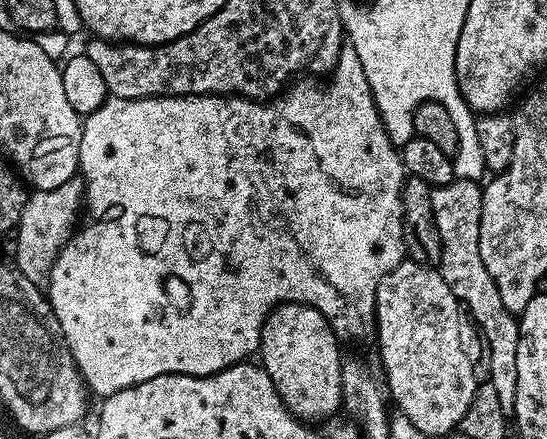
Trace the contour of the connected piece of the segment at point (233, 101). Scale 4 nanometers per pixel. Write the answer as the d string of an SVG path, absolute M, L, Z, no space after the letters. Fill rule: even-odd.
M351 47L343 48L338 62L334 65L334 72L329 74L330 85L317 85L314 79L298 79L289 87L282 90L277 97L269 99L251 99L249 97L236 97L233 95L195 95L192 97L141 97L140 99L120 99L119 97L107 96L106 102L96 111L85 114L82 123L82 138L80 139L80 151L78 152L78 168L81 180L84 182L84 205L90 208L90 222L86 226L75 232L68 244L63 247L57 259L52 263L50 276L48 278L48 300L50 306L54 308L56 319L60 323L60 331L66 340L66 346L70 349L70 354L74 356L74 361L78 364L79 370L98 369L98 389L102 395L109 395L126 389L129 385L139 385L153 377L168 375L169 373L187 373L190 377L211 377L214 373L224 371L233 365L243 364L247 359L259 352L262 344L262 328L268 319L268 315L278 305L287 301L300 303L301 305L311 305L320 311L328 319L328 323L334 328L334 332L339 338L346 337L366 337L375 332L376 322L374 320L374 308L376 307L376 291L378 284L384 279L384 275L401 263L406 257L406 244L402 238L402 185L408 176L405 167L401 169L310 169L310 165L362 165L362 153L366 153L366 165L374 165L374 161L394 161L394 155L399 150L390 142L386 134L384 123L378 114L378 108L372 95L372 87L368 87L368 75L364 75L364 67L360 67L360 55ZM166 273L178 273L178 277L184 282L190 281L190 289L194 289L194 309L190 313L182 313L178 317L178 307L170 309L170 305L162 305L162 293L158 293L158 281L166 277Z

